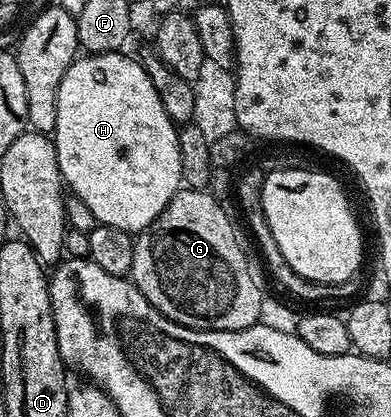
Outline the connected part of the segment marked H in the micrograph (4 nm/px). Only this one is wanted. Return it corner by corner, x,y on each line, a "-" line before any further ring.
123,52
88,53
86,56
76,57
75,61
71,63
71,67
65,72
65,76
57,88
57,124
55,125
53,141
59,161
59,170
63,174
63,181
69,187
70,193
75,194
81,200
85,200
85,204
89,204
89,212
93,212
96,223
104,222
113,228
127,230
135,236
138,235
140,230
145,229
149,224
153,224
153,220
157,220
157,216
161,216
165,204
169,204
169,200
173,200
173,196
181,189
183,178
181,152
178,148
179,131
176,123
171,121
171,118
163,109
157,89
153,88
153,83
146,74
142,61
135,59
134,62
133,59
126,58
124,54

